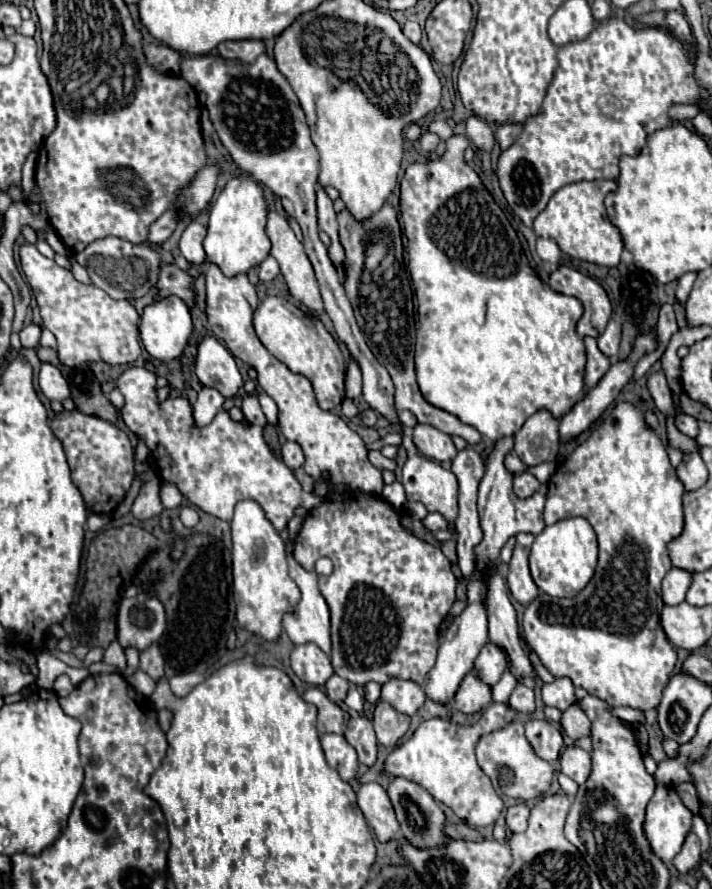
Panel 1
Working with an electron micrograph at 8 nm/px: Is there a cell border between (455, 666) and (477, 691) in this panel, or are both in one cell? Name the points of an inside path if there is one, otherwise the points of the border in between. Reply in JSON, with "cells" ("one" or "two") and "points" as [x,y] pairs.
{"cells":"two","points":[[451,706],[452,699],[455,697],[463,678],[472,671]]}

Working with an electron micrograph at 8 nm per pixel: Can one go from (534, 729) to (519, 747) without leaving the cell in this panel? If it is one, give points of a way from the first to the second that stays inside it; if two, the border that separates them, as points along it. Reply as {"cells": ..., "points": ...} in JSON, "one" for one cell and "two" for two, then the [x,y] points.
{"cells":"two","points":[[525,720],[525,736],[533,747],[535,754],[539,758],[555,765]]}

